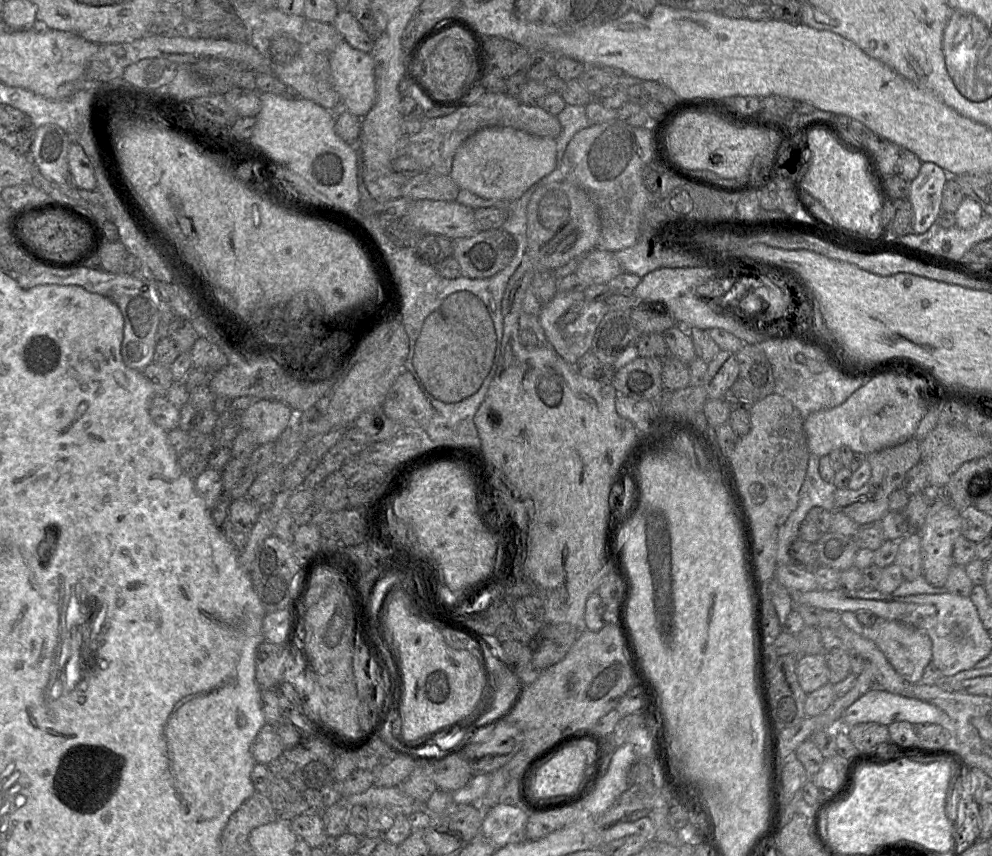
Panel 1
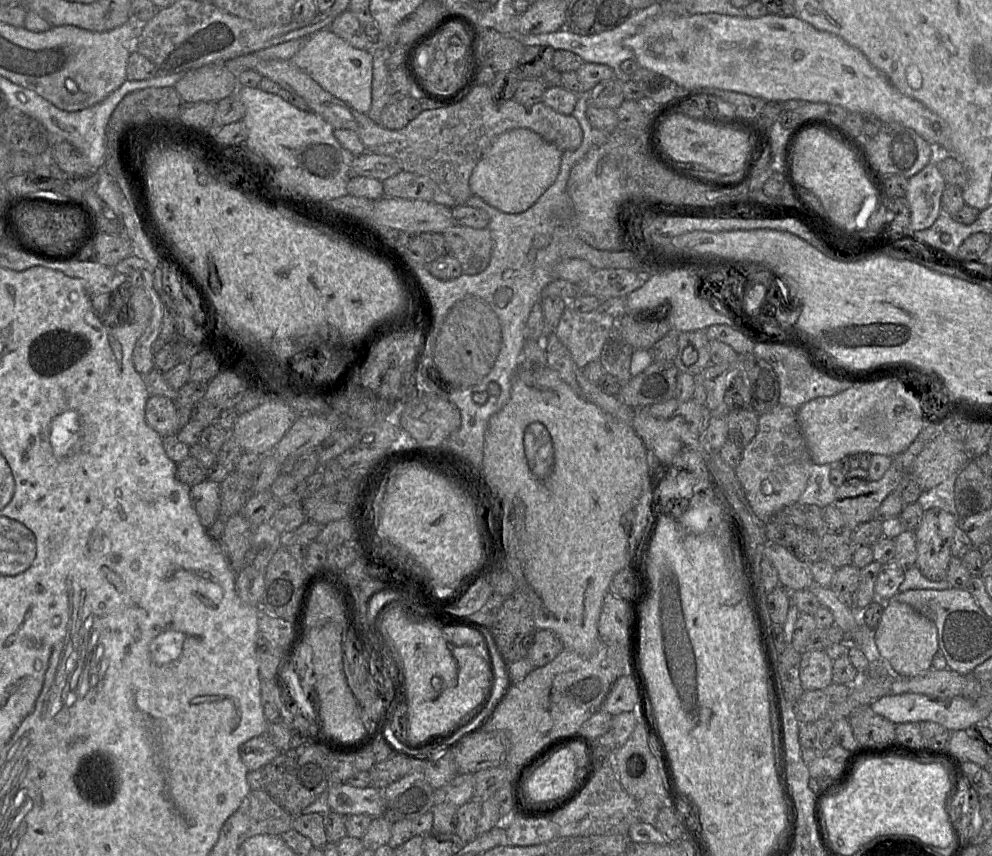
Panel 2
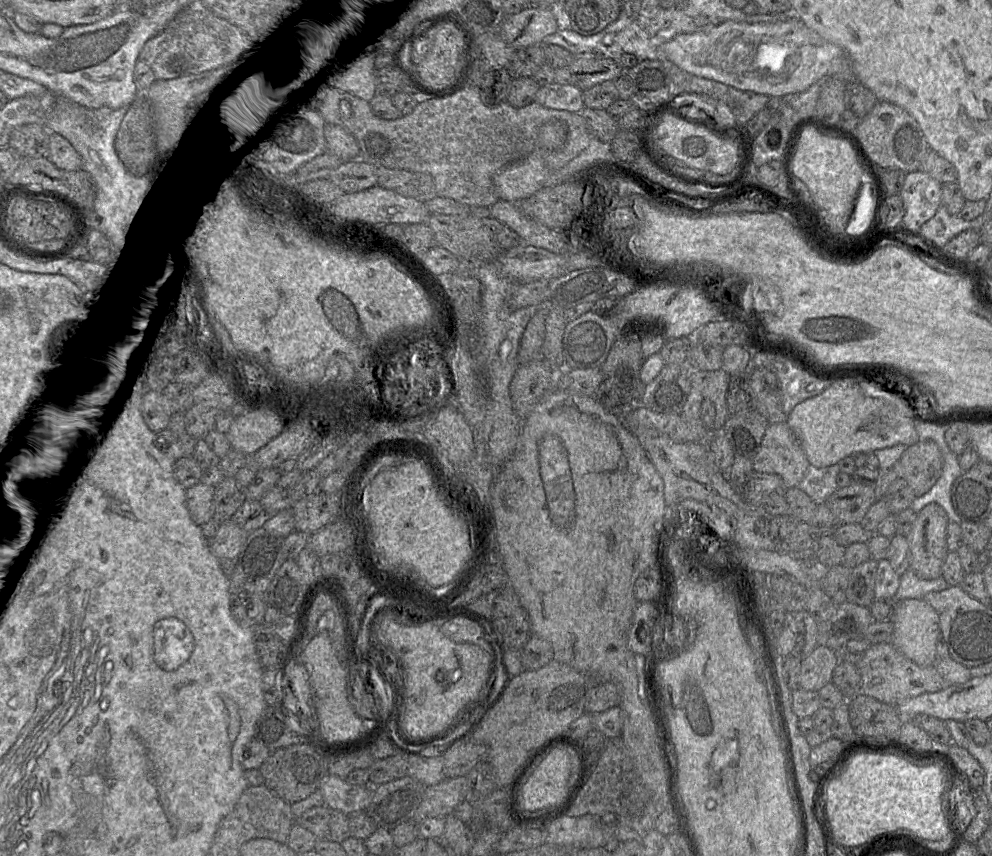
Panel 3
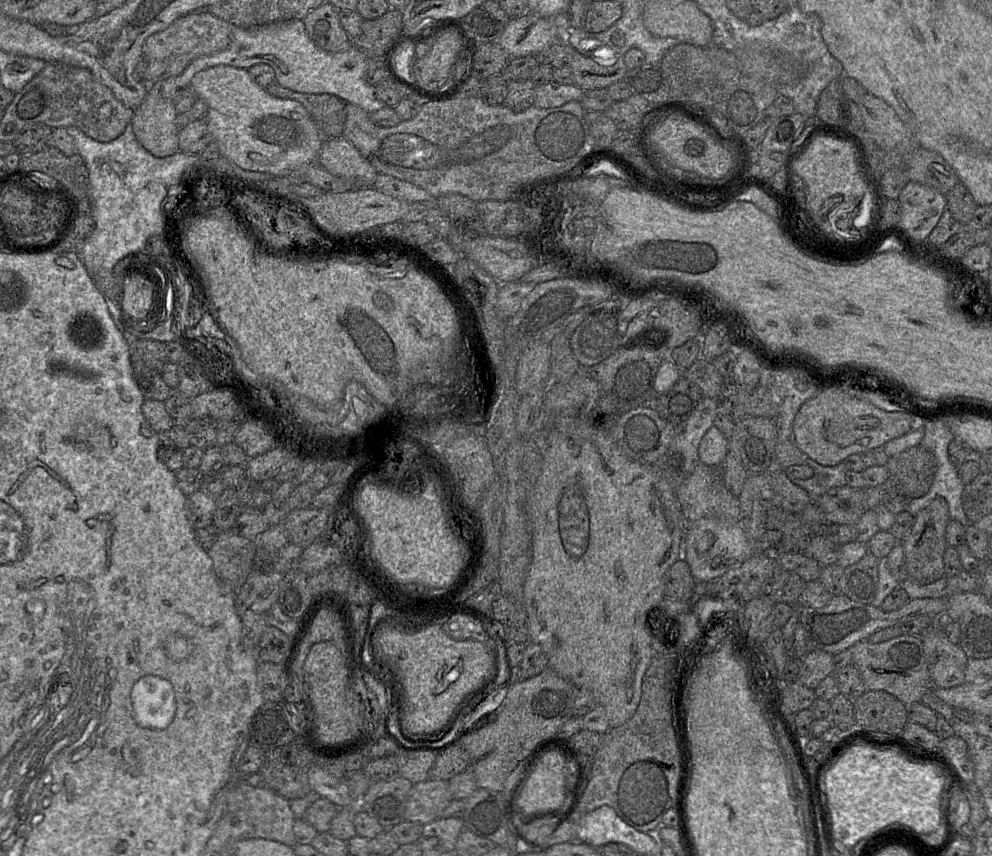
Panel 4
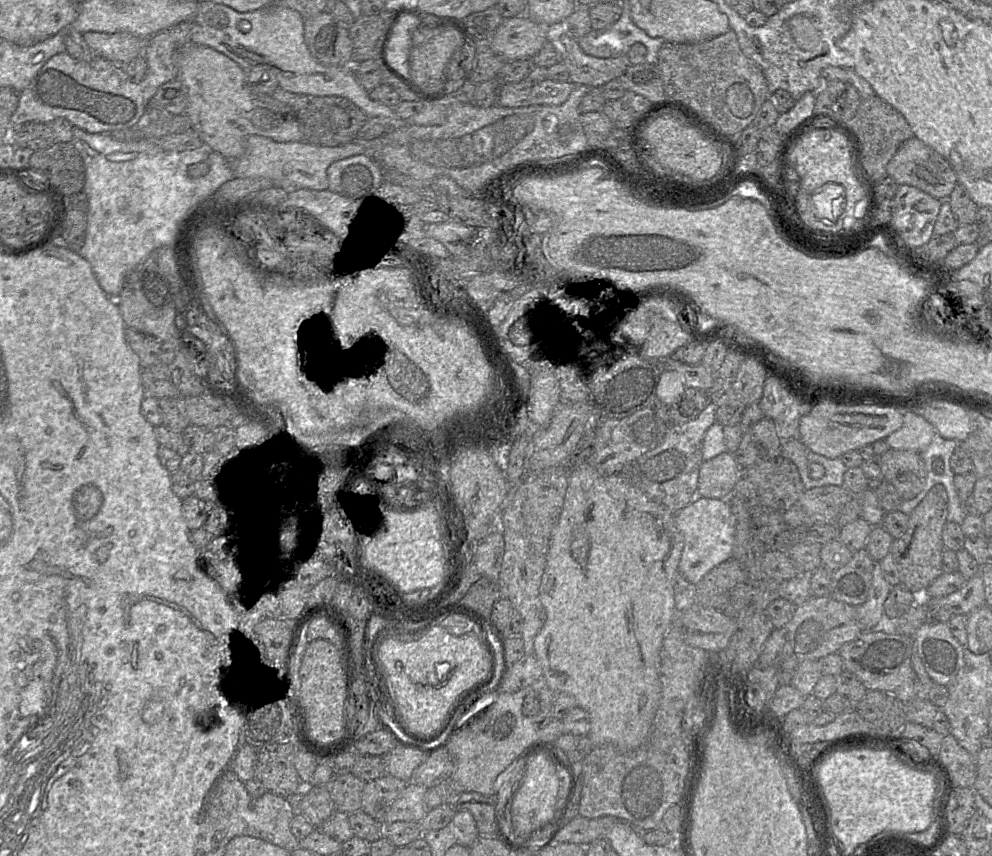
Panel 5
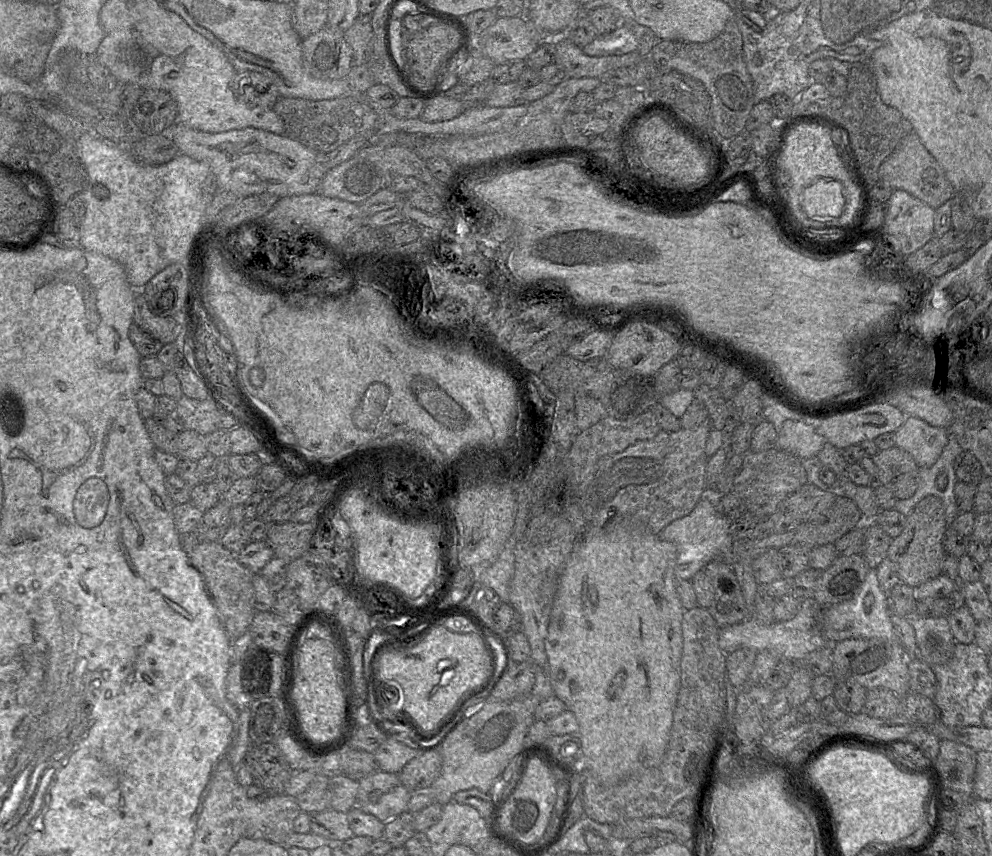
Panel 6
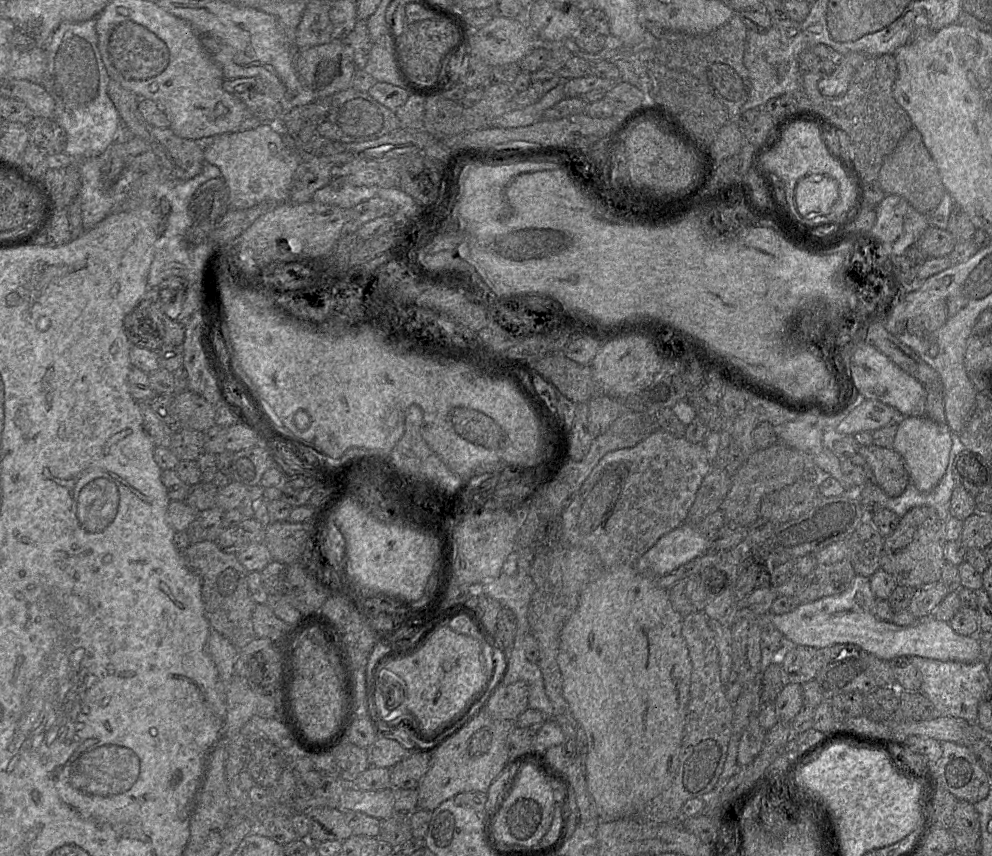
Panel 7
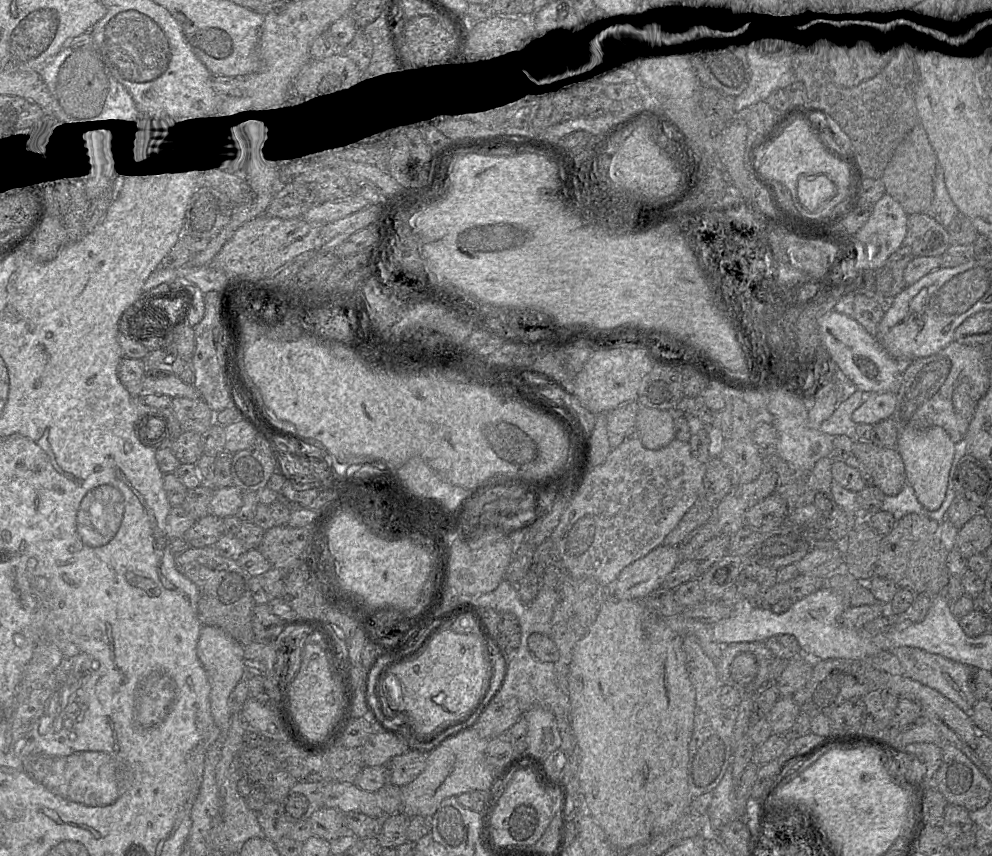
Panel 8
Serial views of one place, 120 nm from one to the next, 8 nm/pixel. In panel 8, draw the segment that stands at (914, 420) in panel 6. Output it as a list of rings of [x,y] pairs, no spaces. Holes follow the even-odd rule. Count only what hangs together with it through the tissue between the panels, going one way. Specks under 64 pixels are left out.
[[[939,426],[906,428],[898,435],[896,450],[904,463],[907,483],[913,487],[918,501],[929,511],[939,509],[947,494],[955,453],[955,443],[949,434]]]

